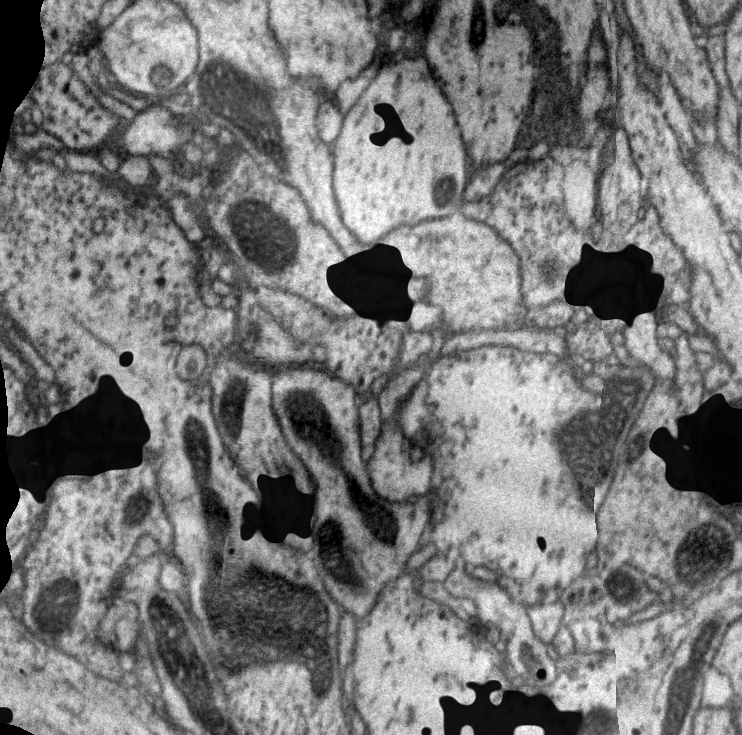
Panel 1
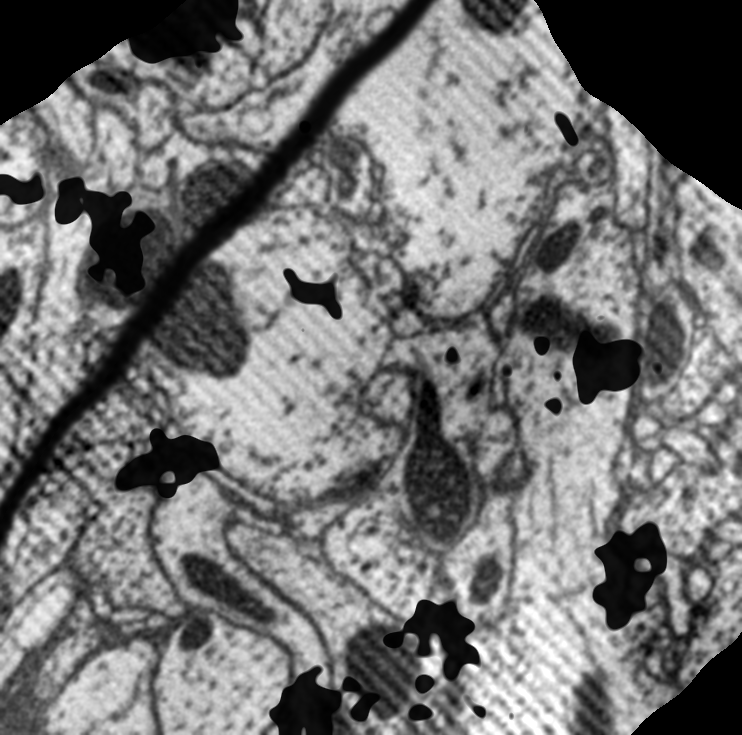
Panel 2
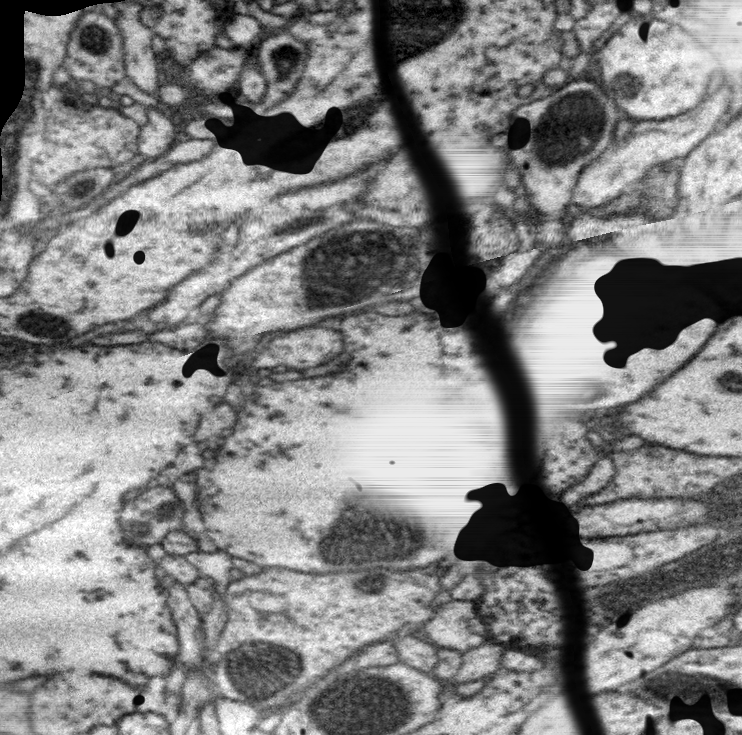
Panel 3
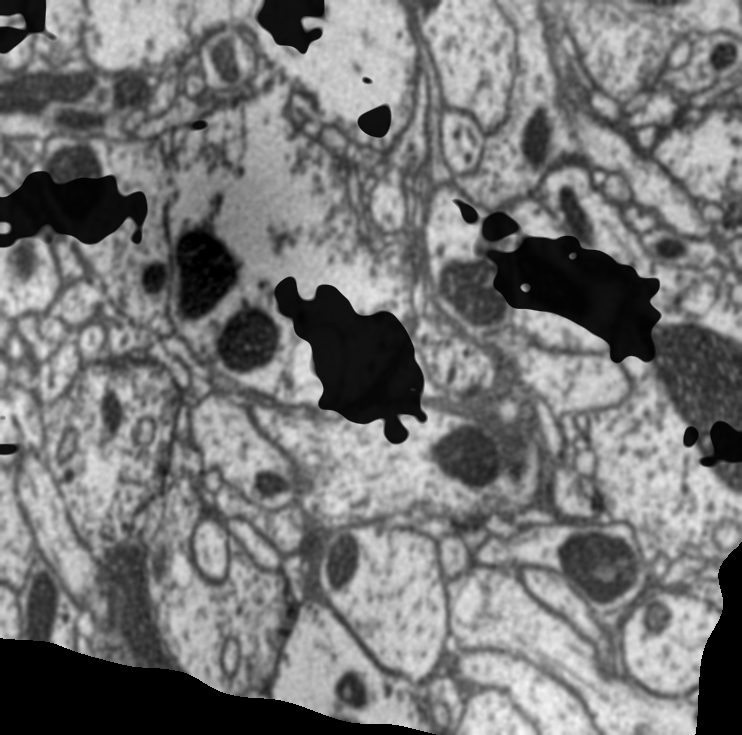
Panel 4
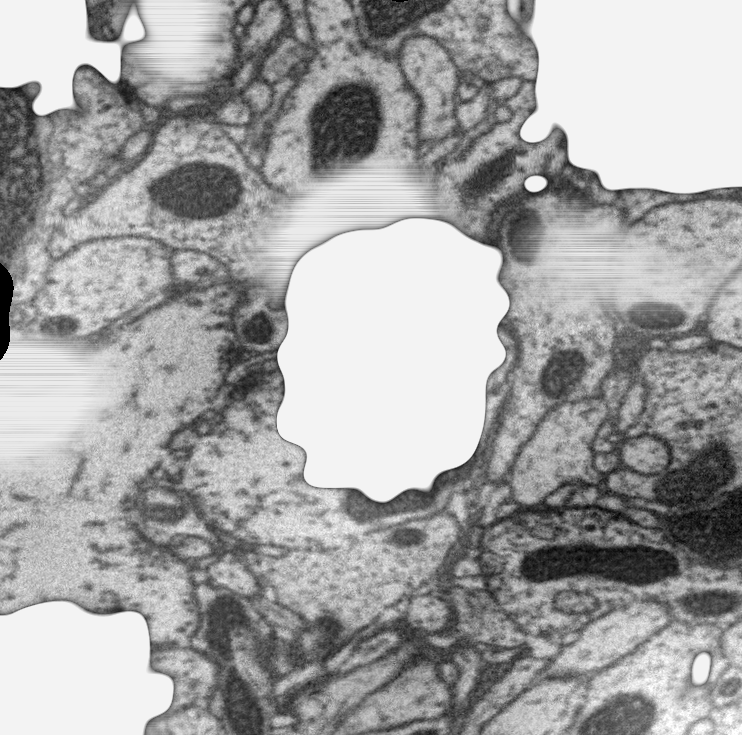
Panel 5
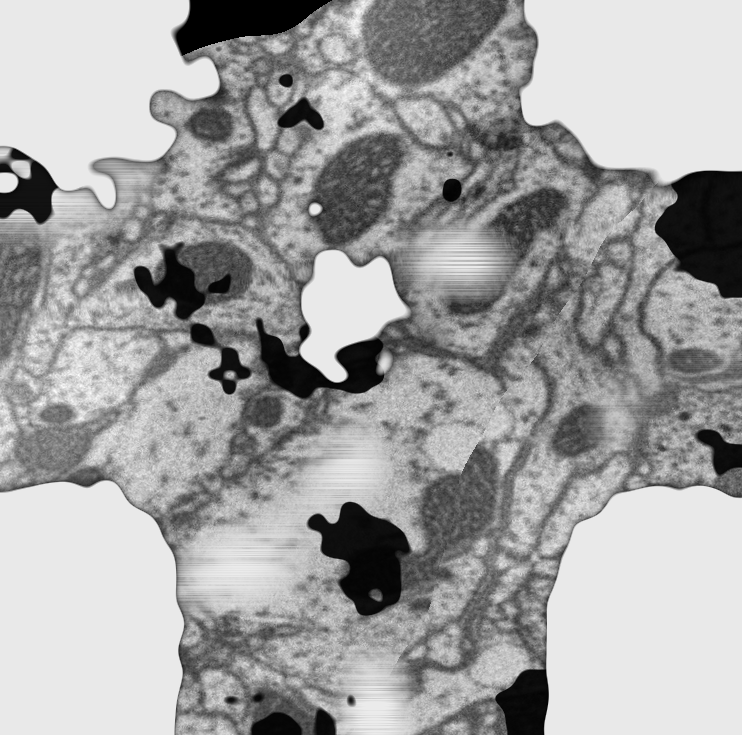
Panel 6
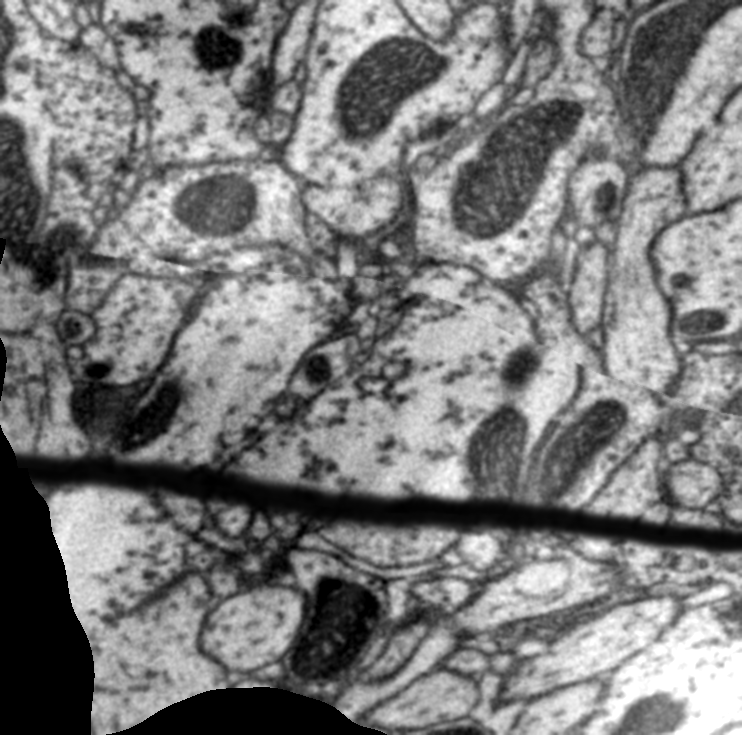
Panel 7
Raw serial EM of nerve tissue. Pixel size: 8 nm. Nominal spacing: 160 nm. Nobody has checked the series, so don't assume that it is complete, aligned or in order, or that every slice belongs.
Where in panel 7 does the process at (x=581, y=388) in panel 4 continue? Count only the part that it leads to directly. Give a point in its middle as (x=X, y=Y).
(x=432, y=15)

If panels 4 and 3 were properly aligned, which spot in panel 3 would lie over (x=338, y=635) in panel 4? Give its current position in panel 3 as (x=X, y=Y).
(x=678, y=392)

